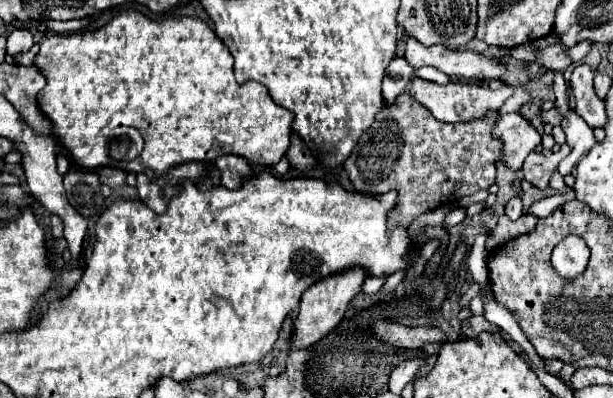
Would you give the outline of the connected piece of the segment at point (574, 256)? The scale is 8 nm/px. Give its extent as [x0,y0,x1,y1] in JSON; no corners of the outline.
[551,235,589,278]

